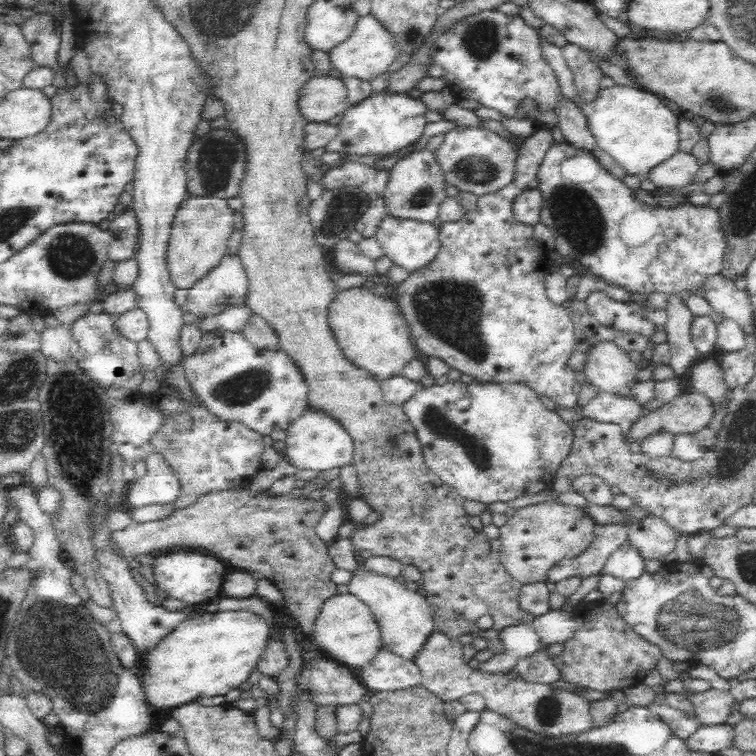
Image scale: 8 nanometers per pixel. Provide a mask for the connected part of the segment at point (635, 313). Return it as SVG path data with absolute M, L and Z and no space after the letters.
M592 290L585 300L588 311L602 324L616 330L632 331L651 338L657 327L644 318L649 306L638 303L622 303L609 298L602 290Z

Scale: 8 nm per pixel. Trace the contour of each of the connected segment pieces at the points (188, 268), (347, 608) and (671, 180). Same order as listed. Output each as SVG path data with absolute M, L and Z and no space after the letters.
M188 195L180 204L166 251L169 276L176 289L192 288L222 262L226 256L228 239L235 232L234 221L234 210L229 207L227 199Z
M337 592L324 600L313 622L311 637L328 656L352 669L368 664L376 651L383 647L379 626L370 607L350 592Z
M678 150L670 158L652 168L647 177L656 187L683 187L696 178L698 170L700 170L698 158L691 152Z

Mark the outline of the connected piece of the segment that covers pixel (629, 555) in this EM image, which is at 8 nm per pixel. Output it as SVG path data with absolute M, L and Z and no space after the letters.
M626 542L610 554L602 573L612 574L614 578L624 580L626 583L640 578L645 572L644 568L642 557Z

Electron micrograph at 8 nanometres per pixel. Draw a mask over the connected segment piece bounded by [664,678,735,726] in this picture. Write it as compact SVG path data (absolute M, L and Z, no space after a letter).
M669 679L664 685L666 691L674 691L686 696L693 708L693 716L700 726L716 726L725 724L732 714L734 698L729 691L710 688L704 692L690 692L680 679Z

